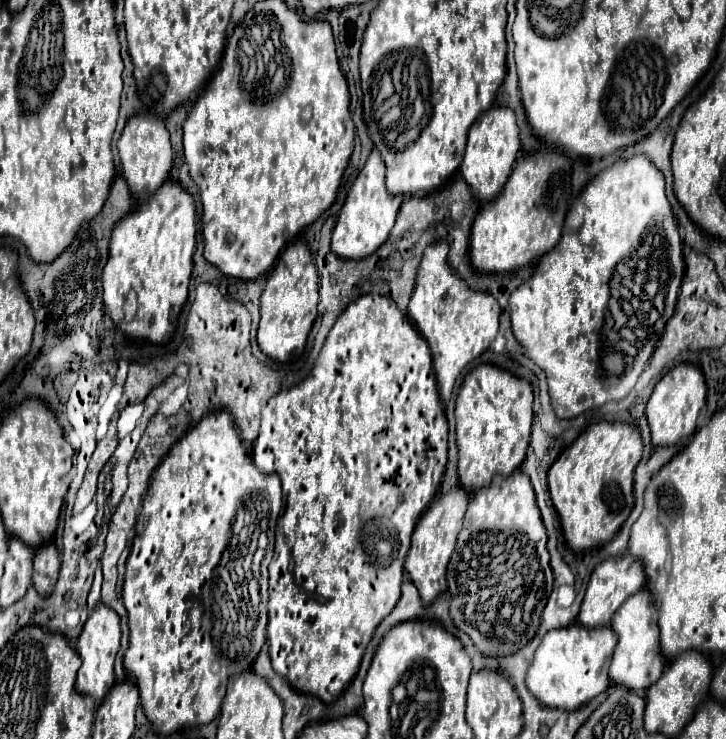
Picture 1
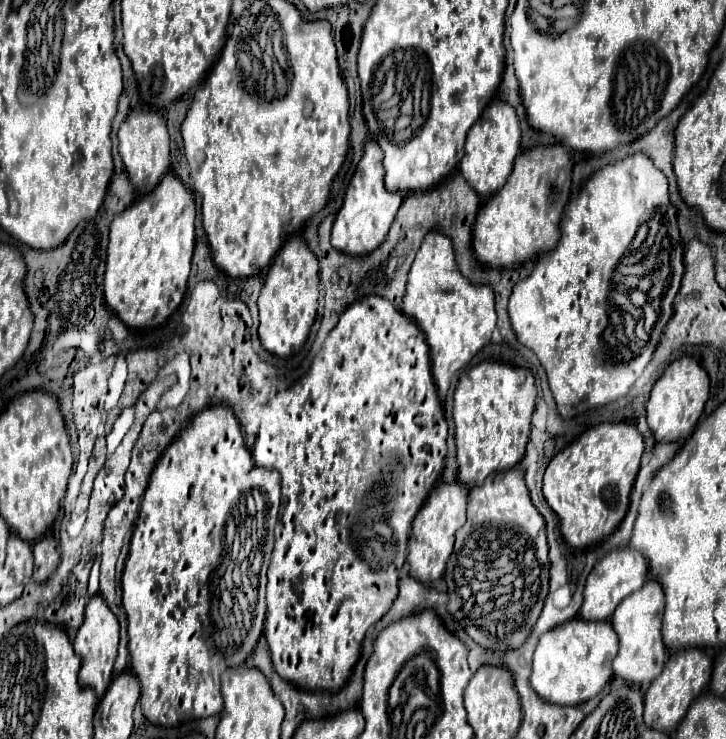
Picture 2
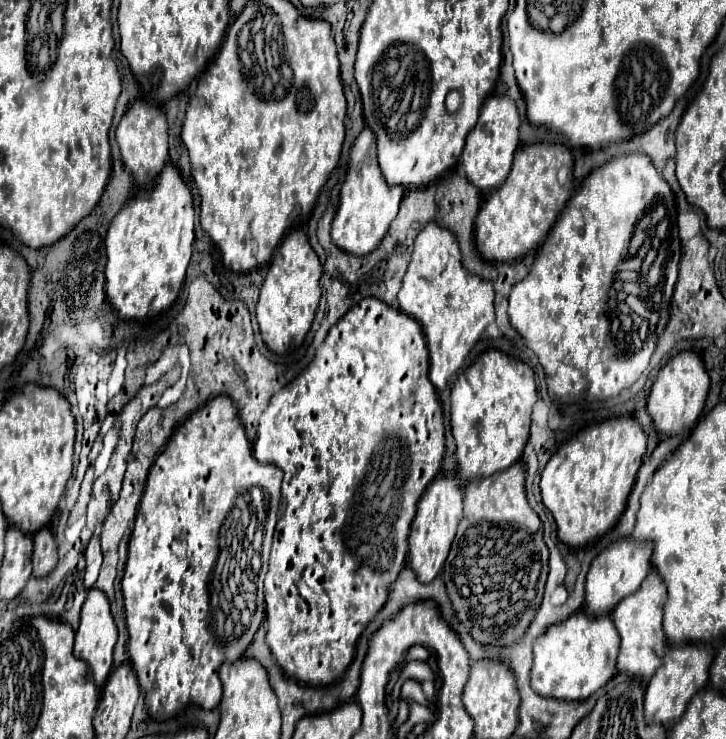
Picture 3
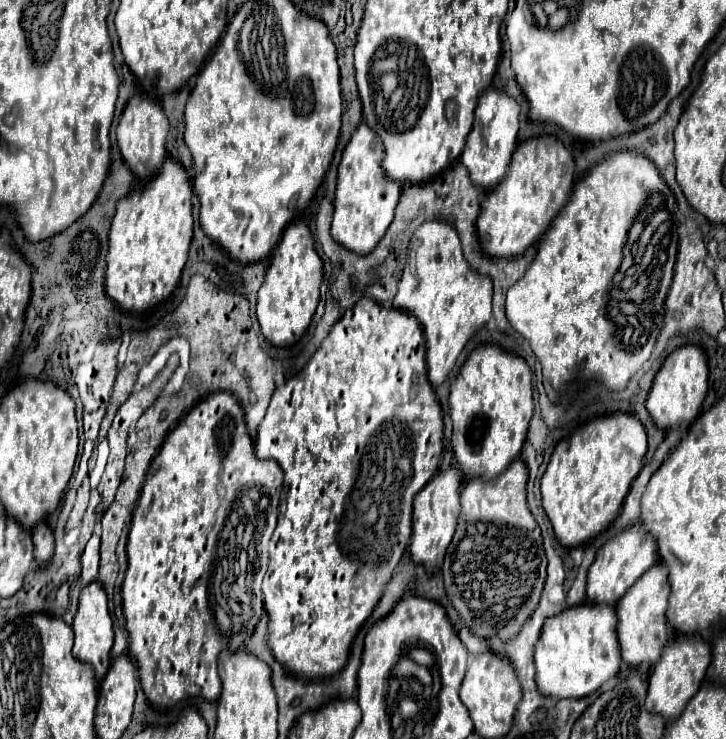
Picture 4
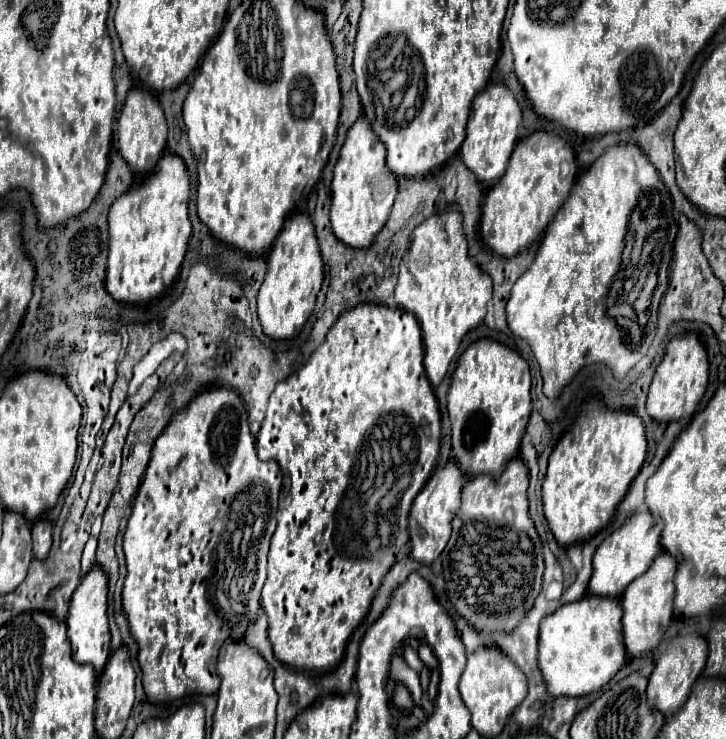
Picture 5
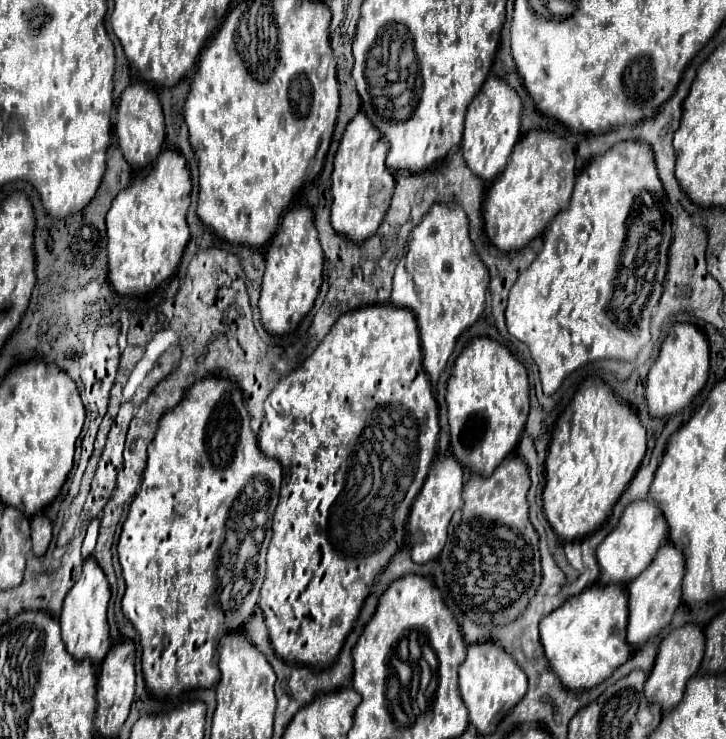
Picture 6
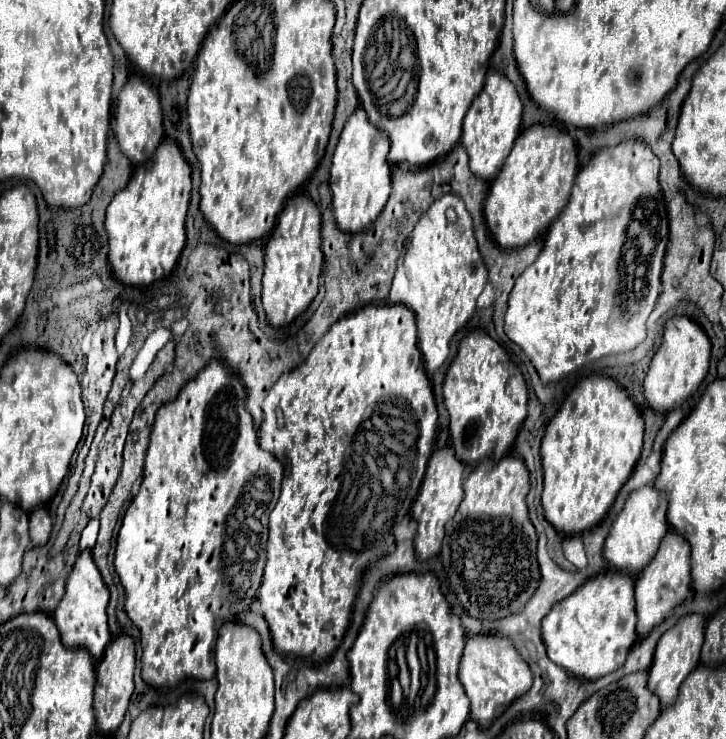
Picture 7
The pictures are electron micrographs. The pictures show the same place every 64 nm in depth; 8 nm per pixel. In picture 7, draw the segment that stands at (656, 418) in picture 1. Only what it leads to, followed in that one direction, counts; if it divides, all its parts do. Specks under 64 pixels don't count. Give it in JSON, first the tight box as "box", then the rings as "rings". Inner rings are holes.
{"box":[644,316,710,414],"rings":[[[674,316],[666,322],[662,344],[656,356],[650,362],[650,370],[644,380],[644,396],[652,410],[666,414],[678,408],[686,398],[690,398],[698,386],[702,384],[704,376],[708,374],[710,366],[710,340],[706,332],[684,316]]]}

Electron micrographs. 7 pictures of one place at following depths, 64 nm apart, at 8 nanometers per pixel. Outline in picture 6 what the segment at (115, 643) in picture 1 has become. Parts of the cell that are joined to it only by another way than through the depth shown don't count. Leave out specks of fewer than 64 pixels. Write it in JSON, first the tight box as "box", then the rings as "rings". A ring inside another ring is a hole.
{"box":[60,558,110,666],"rings":[[[88,558],[84,562],[82,574],[76,580],[74,588],[68,592],[64,600],[64,608],[60,614],[60,626],[62,626],[62,640],[68,648],[68,652],[80,662],[90,660],[94,666],[100,666],[110,650],[110,634],[108,634],[108,622],[106,622],[106,610],[110,600],[110,586],[106,580],[106,574],[98,566],[94,558]]]}

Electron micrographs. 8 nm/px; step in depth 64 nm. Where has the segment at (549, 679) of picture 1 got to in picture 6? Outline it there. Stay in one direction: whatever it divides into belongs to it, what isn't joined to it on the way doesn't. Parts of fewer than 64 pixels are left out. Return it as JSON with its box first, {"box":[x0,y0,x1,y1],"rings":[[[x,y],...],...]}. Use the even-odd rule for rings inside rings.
{"box":[540,586,632,690],"rings":[[[596,586],[586,588],[578,598],[568,598],[558,610],[540,620],[540,642],[548,668],[566,690],[590,690],[612,676],[622,666],[632,650],[626,646],[626,592],[624,590],[598,590]]]}

